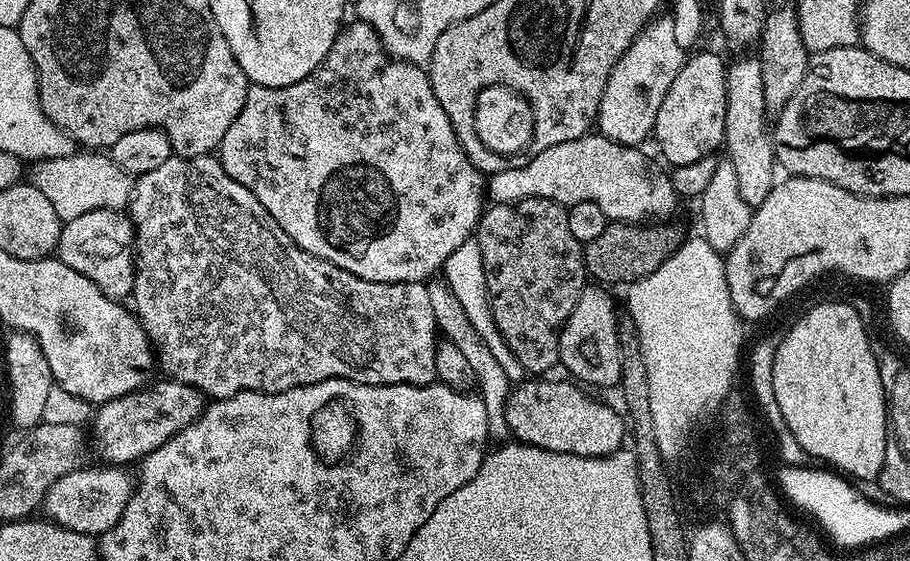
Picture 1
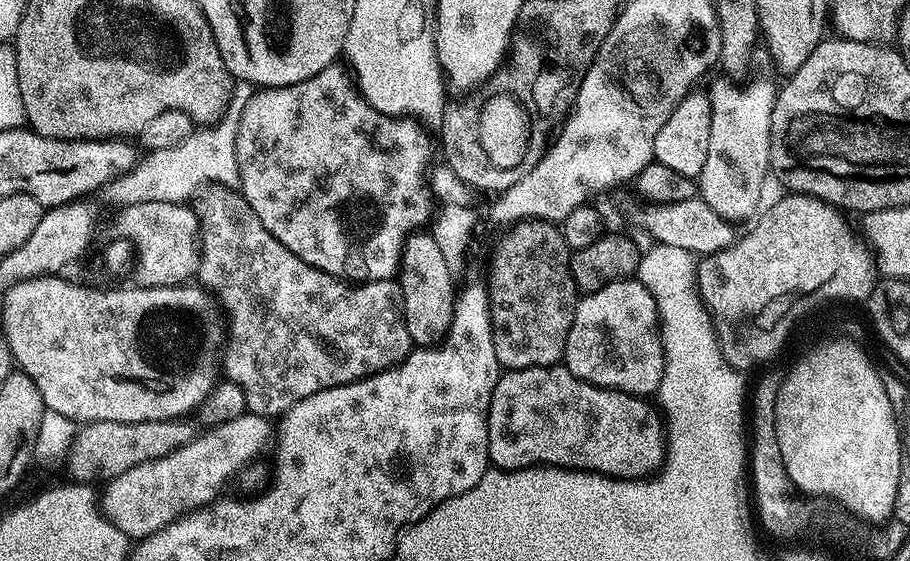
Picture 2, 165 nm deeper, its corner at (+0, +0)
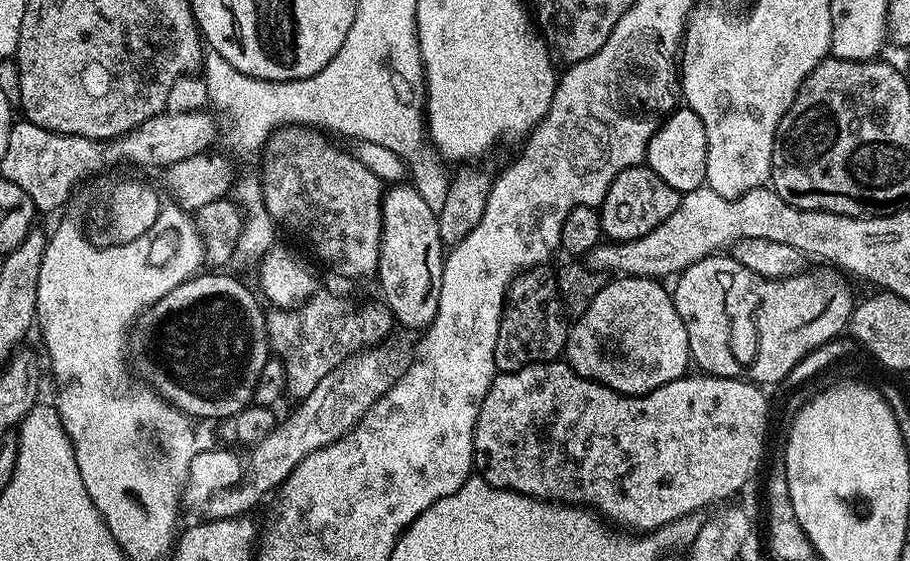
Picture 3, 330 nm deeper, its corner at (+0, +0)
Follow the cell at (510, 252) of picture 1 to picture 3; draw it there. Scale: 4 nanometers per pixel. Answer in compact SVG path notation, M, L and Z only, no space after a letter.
M537 266L512 279L512 285L504 296L498 342L494 346L497 373L517 372L531 364L547 364L555 361L559 352L561 355L565 351L570 324L560 301L555 275L548 270Z

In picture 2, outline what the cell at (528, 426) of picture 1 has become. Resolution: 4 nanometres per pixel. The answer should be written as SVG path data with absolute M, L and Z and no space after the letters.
M563 366L551 368L513 368L501 374L494 386L494 394L490 398L488 407L488 459L497 468L503 468L505 472L513 472L519 468L533 466L547 466L550 468L574 468L581 472L600 472L603 476L615 476L617 480L638 480L647 478L657 471L664 463L666 451L666 432L662 427L661 417L657 409L648 405L647 399L639 396L631 396L628 392L615 392L612 388L600 388L597 384L587 384L580 380Z

